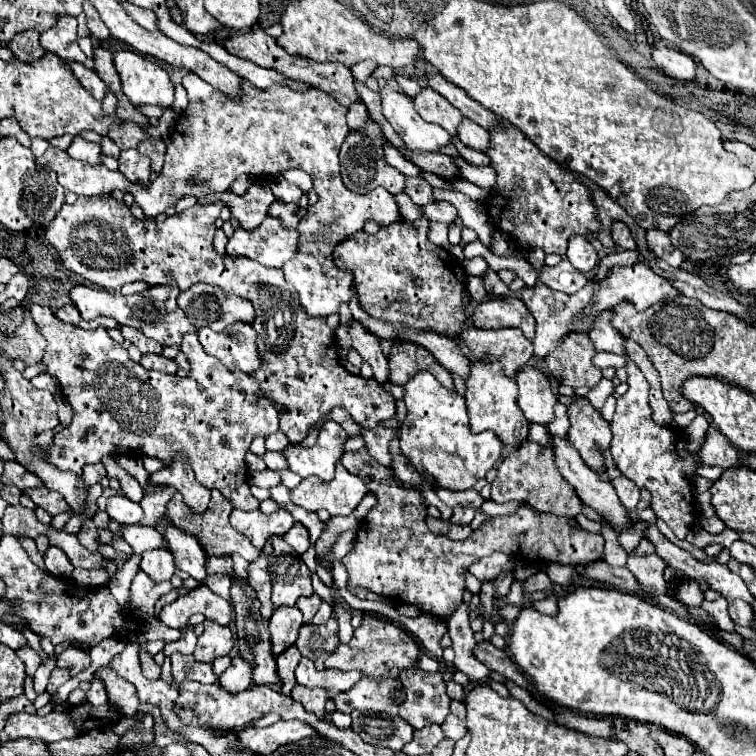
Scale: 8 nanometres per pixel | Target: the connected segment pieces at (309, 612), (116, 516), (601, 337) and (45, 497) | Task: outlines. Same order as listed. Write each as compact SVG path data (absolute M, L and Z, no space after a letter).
M313 594L311 598L299 598L295 606L301 610L301 614L303 614L303 622L311 622L311 618L315 616L319 604L321 604L321 598L319 598L317 594Z
M111 496L107 500L107 514L119 524L137 524L143 518L141 506L127 496Z
M605 310L599 314L595 322L595 330L589 334L591 340L595 342L597 352L615 352L615 354L625 354L623 352L623 342L625 338L611 326L613 310Z
M29 488L29 490L23 490L23 494L29 496L35 502L35 506L41 506L49 514L61 514L61 512L69 510L69 504L65 502L65 498L61 498L61 494L57 494L53 490Z

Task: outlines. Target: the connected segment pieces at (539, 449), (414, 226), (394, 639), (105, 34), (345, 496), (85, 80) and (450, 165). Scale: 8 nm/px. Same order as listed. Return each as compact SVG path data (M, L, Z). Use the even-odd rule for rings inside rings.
M529 440L517 448L511 448L507 458L497 466L497 478L491 482L491 498L499 504L509 500L529 502L539 512L569 518L575 518L583 508L583 502L575 494L573 486L555 468L553 452L547 446L539 446Z
M401 220L397 224L391 224L389 228L381 228L377 234L365 234L363 230L359 230L357 234L351 234L345 242L337 244L337 250L333 250L333 262L337 262L337 268L353 272L353 284L359 296L359 304L369 316L391 324L405 324L409 328L433 330L449 338L455 338L457 332L465 328L467 312L461 310L465 296L463 266L443 248L429 242L427 220Z
M373 614L363 616L361 626L353 632L351 642L341 644L329 658L325 660L327 668L337 668L337 670L361 670L365 676L375 676L375 678L399 678L401 670L409 666L417 666L419 658L419 644L413 640L411 634L395 626L393 622L385 618L377 618Z
M85 8L85 18L87 18L87 28L89 32L97 38L97 40L107 40L109 38L109 30L107 26L99 20L99 14L95 8Z
M339 464L335 478L329 482L317 476L301 480L301 484L291 490L291 502L303 506L309 512L325 508L331 516L345 516L357 508L365 494L367 494L365 482L349 474L345 466Z
M67 60L67 64L69 64L71 72L75 74L75 78L81 82L81 86L83 86L93 98L97 98L97 100L101 102L101 100L105 98L109 86L95 74L95 70L89 70L89 68L85 68L83 64L77 64L77 62L73 62L73 60Z
M397 148L409 162L419 166L423 172L431 172L443 178L459 178L459 168L455 166L453 158L445 154L415 154L409 148Z

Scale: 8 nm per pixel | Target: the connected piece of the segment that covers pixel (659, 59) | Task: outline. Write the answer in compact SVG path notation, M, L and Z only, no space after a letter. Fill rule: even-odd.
M659 46L653 50L653 62L657 64L657 68L679 82L693 82L695 72L697 72L697 64L691 56L683 54L677 48L667 48L667 46Z

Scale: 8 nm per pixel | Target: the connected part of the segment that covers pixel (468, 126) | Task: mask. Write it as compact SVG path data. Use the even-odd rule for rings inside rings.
M463 118L461 126L457 126L457 136L465 146L469 146L473 150L485 150L489 146L487 130L469 118Z

